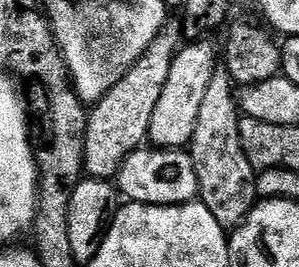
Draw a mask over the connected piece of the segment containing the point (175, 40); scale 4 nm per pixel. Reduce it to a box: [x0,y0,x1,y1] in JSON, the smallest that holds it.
[85,18,183,181]

